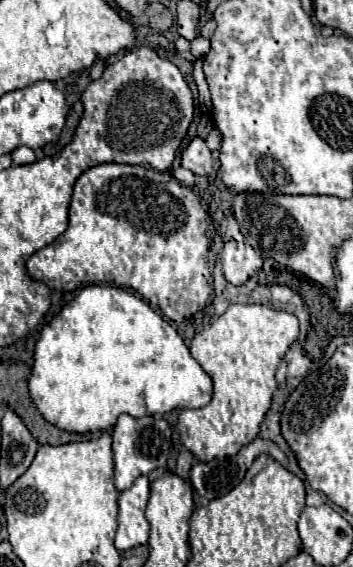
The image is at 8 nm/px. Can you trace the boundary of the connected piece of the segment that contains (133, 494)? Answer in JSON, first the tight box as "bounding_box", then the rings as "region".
{"bounding_box":[116,477,150,551],"region":[[[138,477],[134,485],[120,493],[118,497],[118,531],[116,531],[116,549],[128,551],[138,545],[148,543],[150,525],[144,517],[146,503],[150,499],[150,479]]]}

